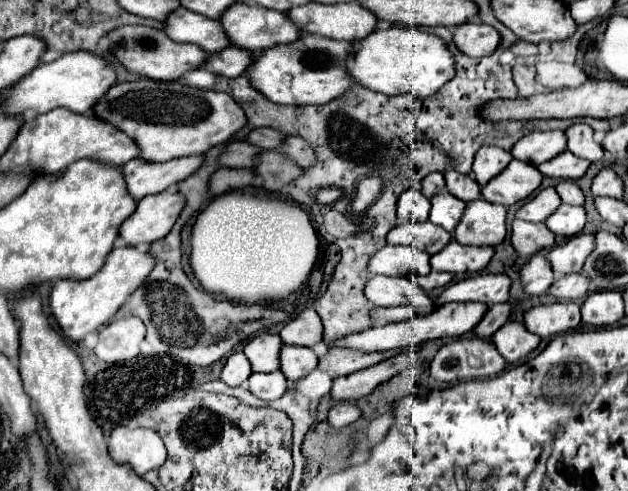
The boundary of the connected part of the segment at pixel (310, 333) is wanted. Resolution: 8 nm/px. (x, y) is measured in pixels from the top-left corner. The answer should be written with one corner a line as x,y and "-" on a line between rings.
308,307
296,319
284,325
280,337
286,345
314,347
316,343
322,341
322,321
318,313
312,307

